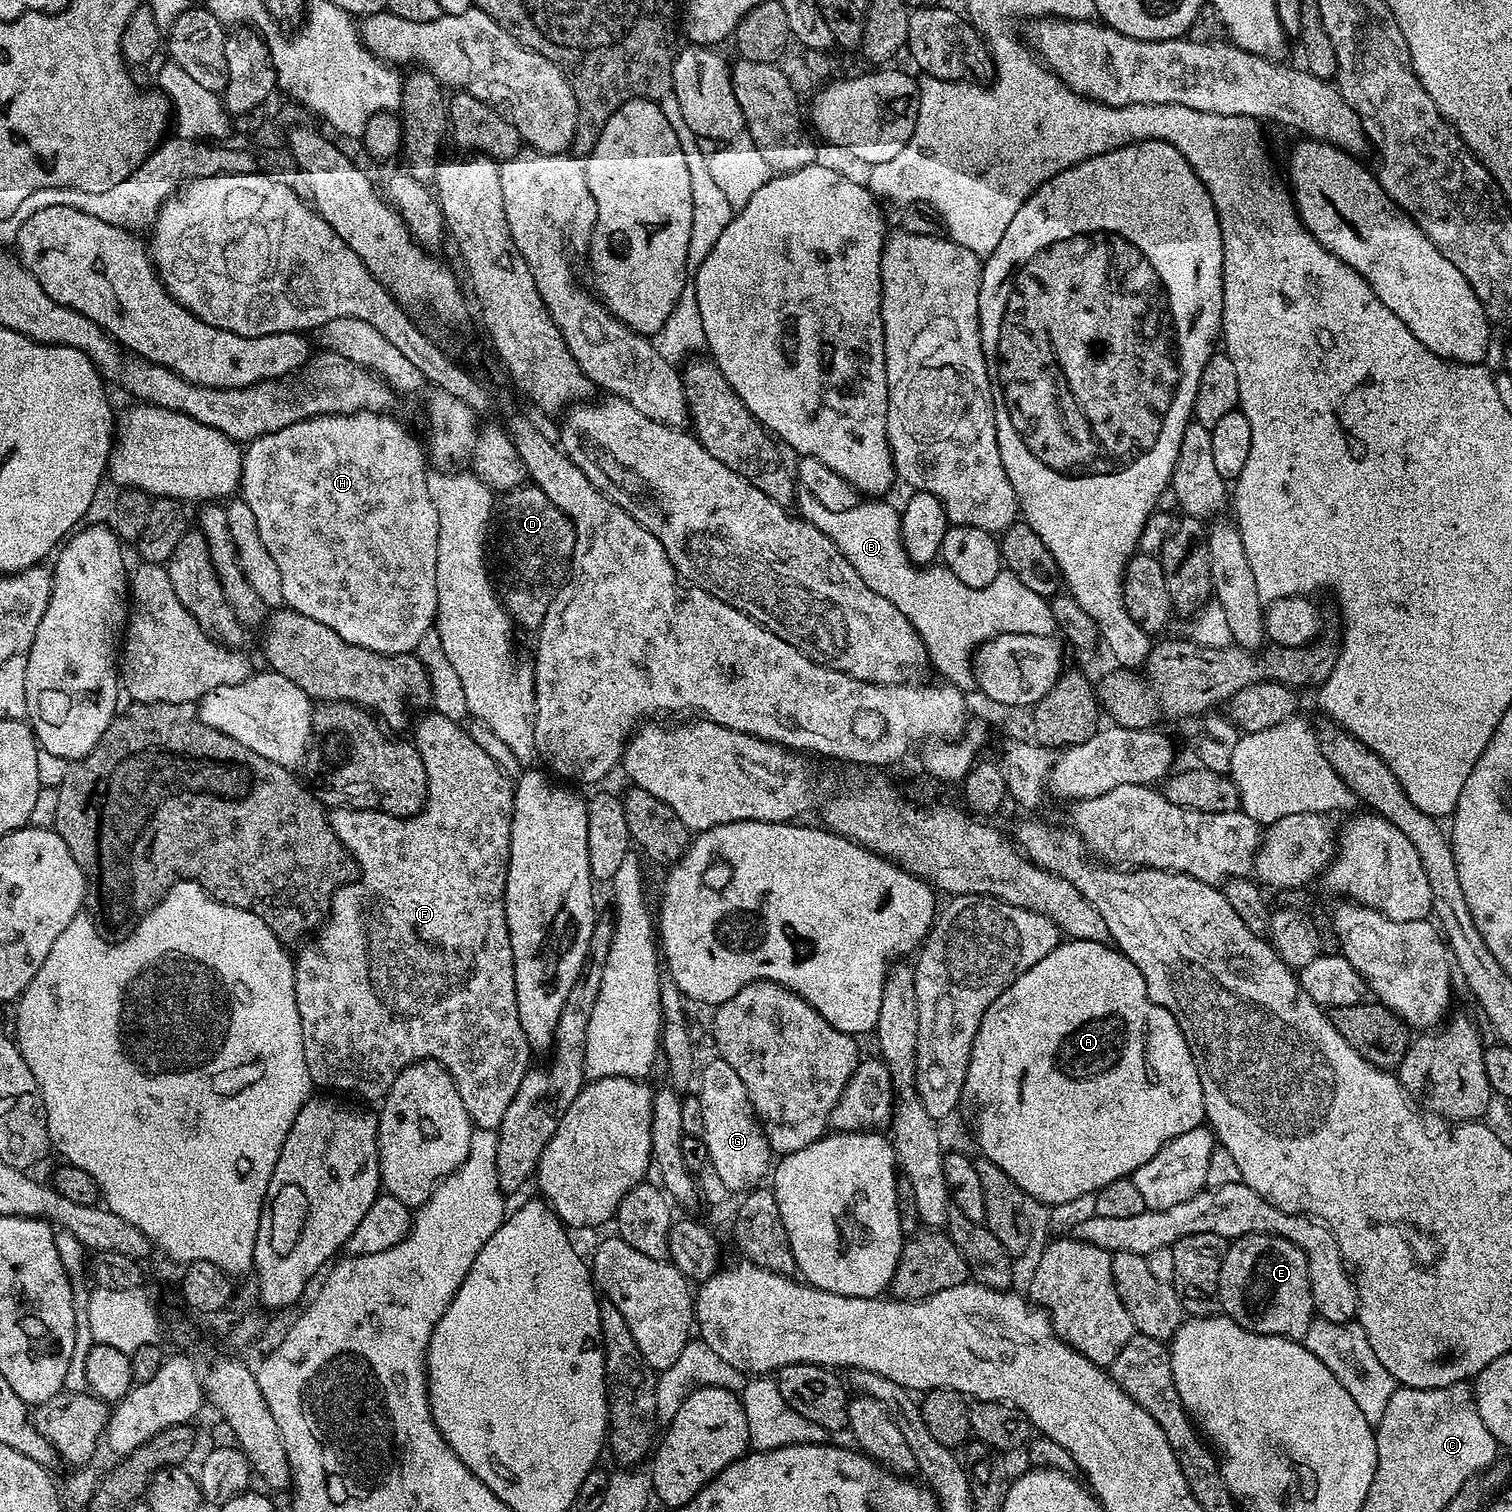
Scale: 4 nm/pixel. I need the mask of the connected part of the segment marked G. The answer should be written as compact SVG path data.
M713 1058L698 1076L698 1097L701 1104L702 1119L705 1126L704 1141L710 1150L710 1166L718 1170L718 1176L728 1188L729 1193L747 1193L757 1187L760 1180L769 1175L774 1164L774 1153L756 1111L752 1109L750 1094L742 1086L742 1078L726 1061Z

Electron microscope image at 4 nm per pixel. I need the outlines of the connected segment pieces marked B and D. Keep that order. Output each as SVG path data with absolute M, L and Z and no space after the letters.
M801 491L798 512L807 524L822 530L822 534L838 546L842 558L854 566L858 578L862 578L874 594L882 594L886 602L898 606L898 610L906 614L926 646L929 665L933 669L936 667L947 683L961 690L975 689L974 653L995 636L1057 635L1049 601L1018 582L1012 572L1001 570L990 586L975 588L966 586L966 582L958 582L943 563L936 562L931 566L912 563L900 537L901 513L892 504L880 503L884 502L861 502L850 510L830 510L820 505L814 494Z
M521 486L503 493L504 509L499 509L498 516L504 519L504 564L508 567L508 584L502 588L502 599L508 615L512 617L517 625L524 628L539 629L544 620L546 610L550 602L556 597L556 591L564 585L568 579L568 570L572 562L572 551L574 550L574 526L568 520L546 494L535 486Z

